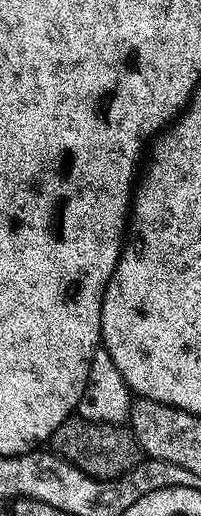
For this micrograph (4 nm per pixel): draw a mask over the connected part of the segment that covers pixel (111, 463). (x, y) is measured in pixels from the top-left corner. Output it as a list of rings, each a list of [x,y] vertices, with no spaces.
[[[73,414],[67,416],[54,430],[50,441],[51,451],[64,460],[69,460],[78,470],[96,480],[113,480],[139,464],[142,459],[140,443],[124,424],[107,424],[102,421],[88,421],[86,418]]]

